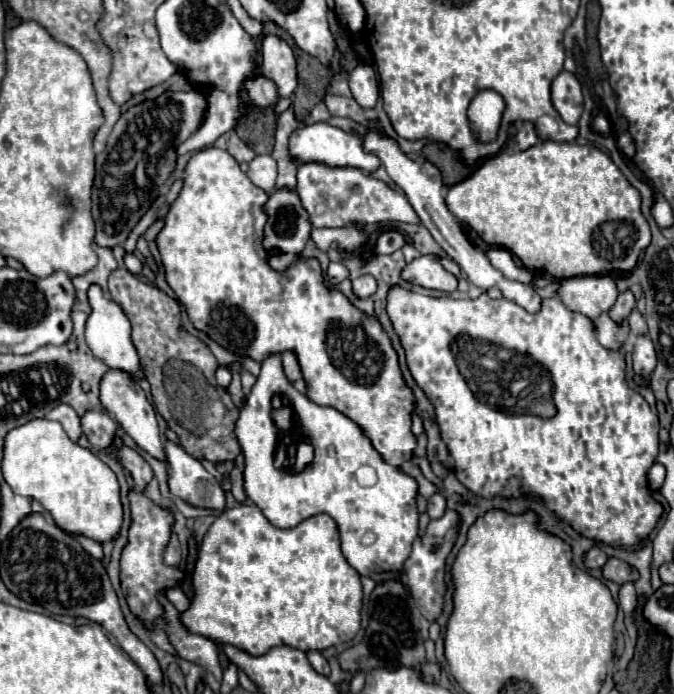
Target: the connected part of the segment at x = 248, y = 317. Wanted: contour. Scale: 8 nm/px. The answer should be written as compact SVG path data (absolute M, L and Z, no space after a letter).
M216 147L196 151L184 169L184 187L172 203L166 225L156 239L168 285L184 303L194 327L208 333L222 347L256 361L262 361L270 353L292 349L302 367L310 401L332 407L352 419L386 463L398 467L410 461L416 447L416 437L410 431L414 395L400 375L398 357L388 335L376 317L364 315L342 293L324 285L324 275L316 259L300 259L282 273L268 267L266 251L262 249L262 205L266 199L268 193L252 185L230 153Z

